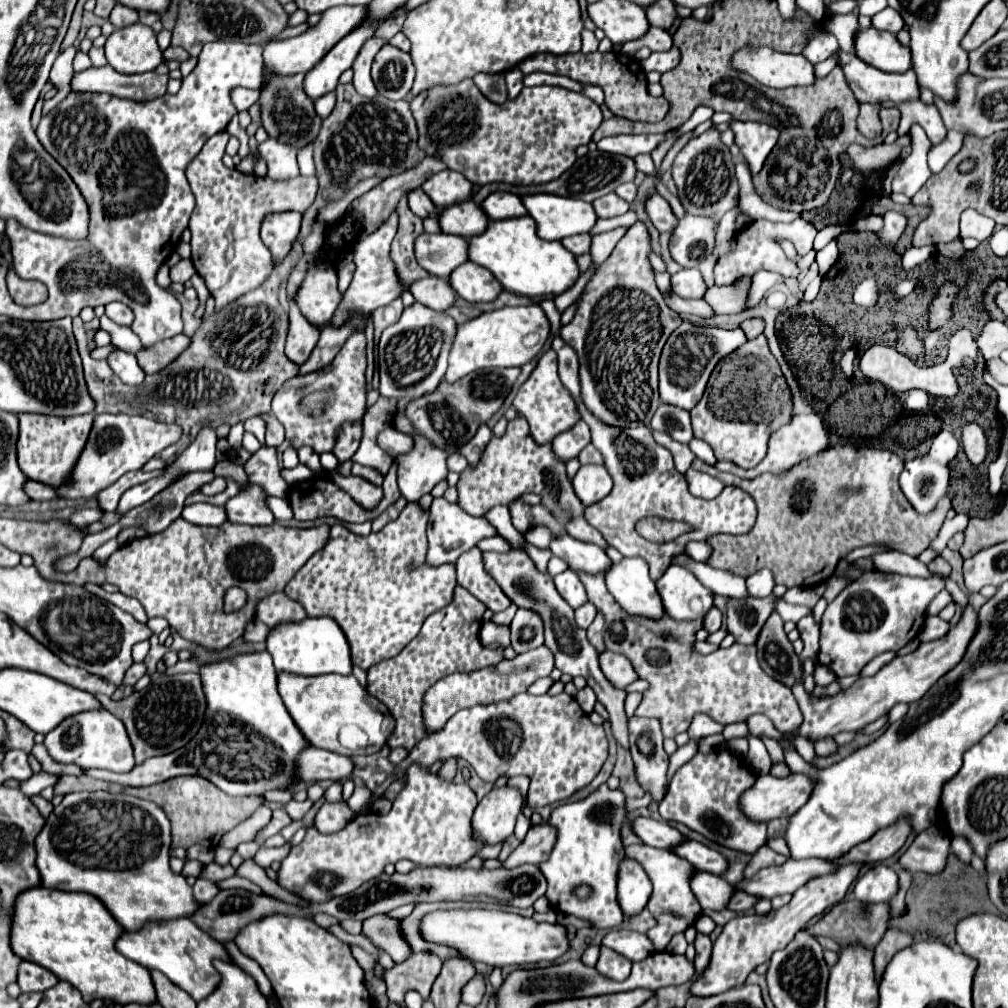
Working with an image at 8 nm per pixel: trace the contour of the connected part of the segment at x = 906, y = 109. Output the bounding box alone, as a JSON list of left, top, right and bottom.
[895,98,947,144]

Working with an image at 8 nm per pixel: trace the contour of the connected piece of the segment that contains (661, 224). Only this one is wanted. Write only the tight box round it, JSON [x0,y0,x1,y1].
[645,192,677,232]

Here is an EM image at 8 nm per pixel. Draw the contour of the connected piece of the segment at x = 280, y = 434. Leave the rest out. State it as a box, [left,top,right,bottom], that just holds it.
[265,420,285,448]

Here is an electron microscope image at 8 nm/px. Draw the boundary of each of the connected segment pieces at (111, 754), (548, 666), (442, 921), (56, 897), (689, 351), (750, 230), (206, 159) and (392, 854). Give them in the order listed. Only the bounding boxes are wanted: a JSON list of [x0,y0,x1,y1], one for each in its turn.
[[45,708,135,772],[423,646,553,734],[419,910,569,966],[9,886,155,1004],[659,322,747,410],[715,218,817,286],[185,132,317,308],[279,768,483,902]]

